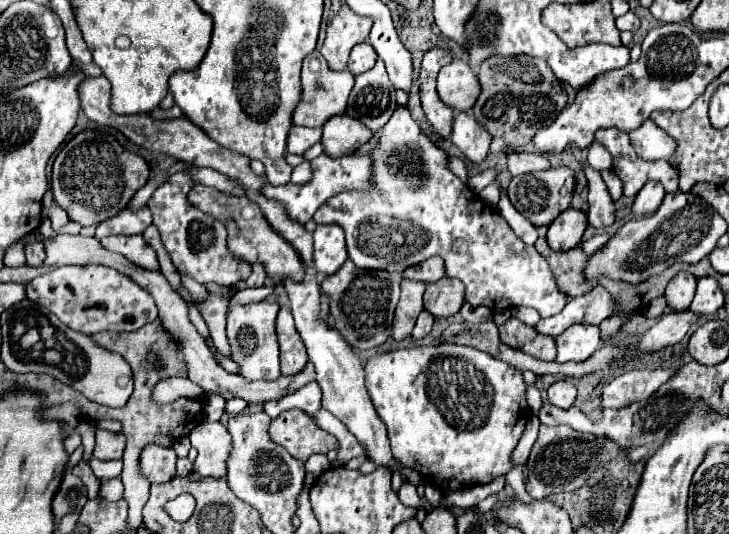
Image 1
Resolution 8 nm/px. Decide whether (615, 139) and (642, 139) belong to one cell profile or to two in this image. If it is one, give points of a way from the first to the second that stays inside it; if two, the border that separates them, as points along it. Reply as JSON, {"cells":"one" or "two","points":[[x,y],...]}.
{"cells":"two","points":[[629,133],[633,149],[641,159],[649,161],[665,160],[672,164],[672,166],[677,167]]}

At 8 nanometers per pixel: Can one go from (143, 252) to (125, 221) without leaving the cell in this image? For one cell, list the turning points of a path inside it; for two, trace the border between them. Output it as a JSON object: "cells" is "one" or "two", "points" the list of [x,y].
{"cells":"two","points":[[100,239],[105,238],[109,235],[116,234],[142,234]]}

